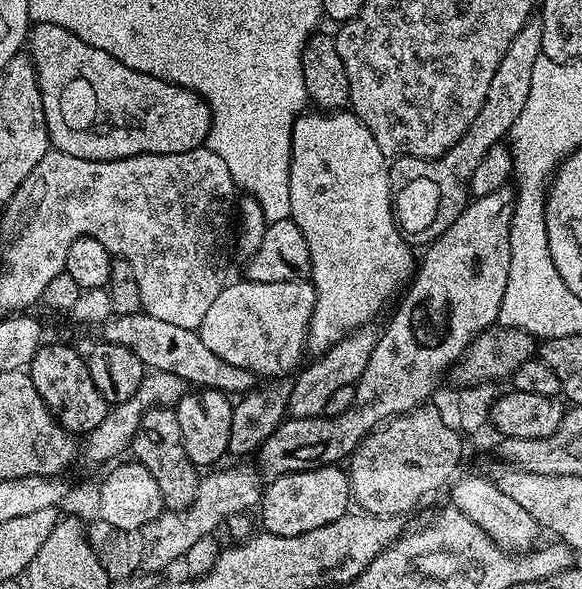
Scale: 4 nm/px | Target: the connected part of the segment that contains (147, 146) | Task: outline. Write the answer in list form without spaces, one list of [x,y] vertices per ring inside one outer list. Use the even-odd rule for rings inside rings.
[[[34,24],[27,38],[27,45],[28,48],[33,48],[31,61],[36,68],[37,79],[41,85],[47,81],[97,81],[97,89],[89,89],[89,97],[93,97],[93,105],[97,105],[97,109],[101,109],[101,113],[97,113],[97,117],[93,117],[93,121],[101,121],[101,125],[105,125],[105,129],[93,129],[93,133],[105,133],[105,137],[109,133],[113,133],[113,137],[109,137],[109,161],[139,156],[140,153],[181,155],[184,149],[193,149],[199,143],[201,145],[210,132],[209,105],[196,93],[161,81],[146,73],[135,71],[131,67],[119,63],[119,59],[107,55],[107,51],[91,47],[86,41],[79,39],[79,35],[75,35],[63,27]],[[105,81],[117,81],[117,89],[113,89],[113,101],[109,101],[109,97],[105,97],[105,93],[109,93],[109,89],[105,89]]]

